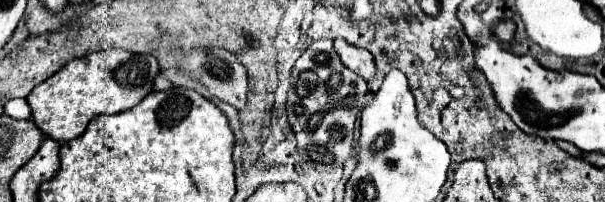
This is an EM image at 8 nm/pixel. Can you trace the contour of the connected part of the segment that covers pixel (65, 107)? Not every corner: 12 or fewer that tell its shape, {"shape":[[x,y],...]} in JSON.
{"shape":[[101,50],[27,96],[57,142],[153,92],[155,56]]}

